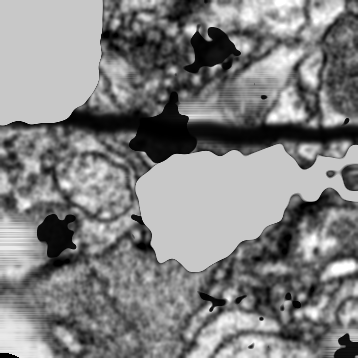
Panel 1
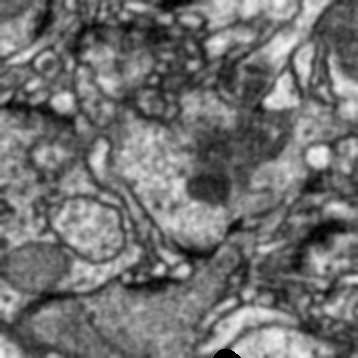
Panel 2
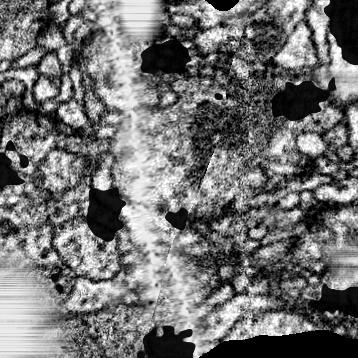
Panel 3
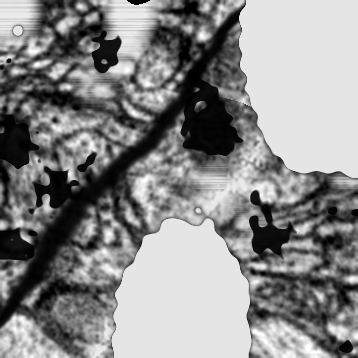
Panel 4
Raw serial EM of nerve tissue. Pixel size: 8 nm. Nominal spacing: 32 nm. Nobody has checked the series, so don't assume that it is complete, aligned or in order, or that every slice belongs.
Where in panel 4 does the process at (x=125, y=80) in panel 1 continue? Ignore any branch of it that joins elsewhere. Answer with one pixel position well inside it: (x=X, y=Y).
(x=159, y=55)

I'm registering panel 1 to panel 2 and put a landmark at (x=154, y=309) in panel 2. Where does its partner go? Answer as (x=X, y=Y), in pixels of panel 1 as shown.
(x=163, y=280)

